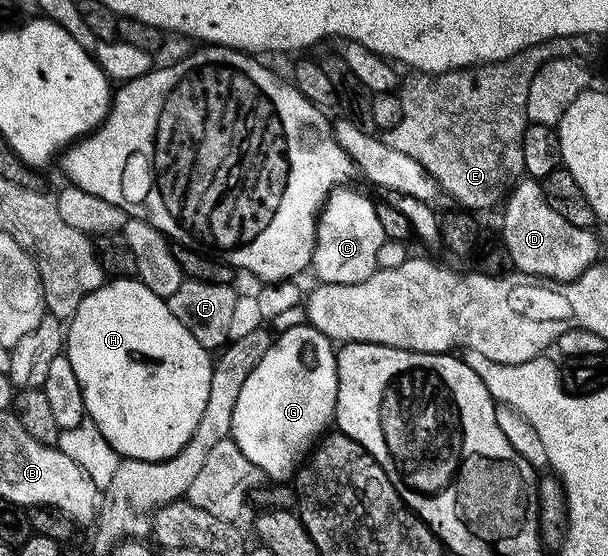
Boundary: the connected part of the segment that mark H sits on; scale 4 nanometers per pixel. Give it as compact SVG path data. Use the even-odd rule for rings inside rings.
M114 277L103 283L100 289L88 293L84 301L80 301L80 309L76 309L73 319L69 320L65 333L64 354L72 363L72 370L76 373L80 389L83 391L89 422L94 423L96 429L100 429L100 433L104 433L108 445L112 445L112 449L116 449L122 459L164 461L180 453L180 449L188 445L192 433L196 433L196 425L200 425L200 417L204 417L208 385L212 381L212 355L200 345L200 341L196 341L196 337L192 337L192 333L188 333L188 329L184 329L184 325L180 325L180 321L176 321L176 317L172 317L172 309L167 300L156 297L156 293L152 293L152 289L148 289L148 285L144 285L137 277Z

